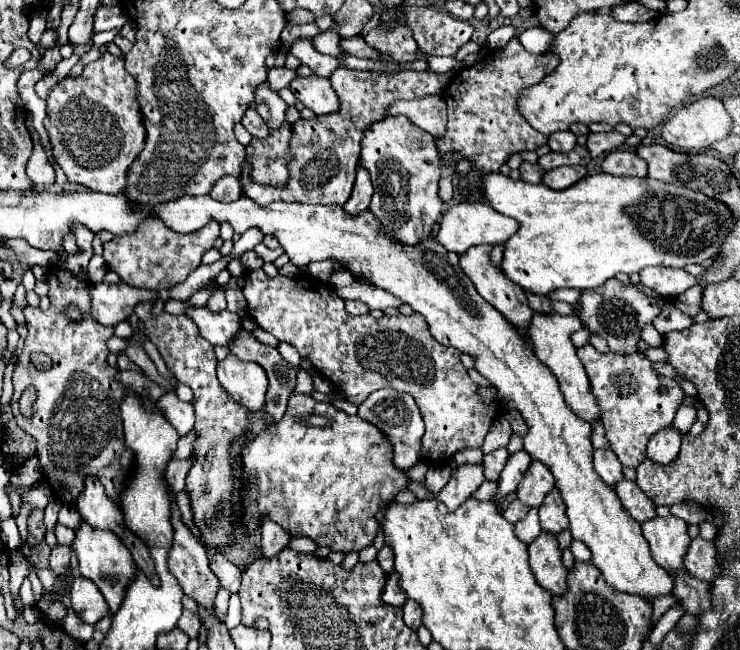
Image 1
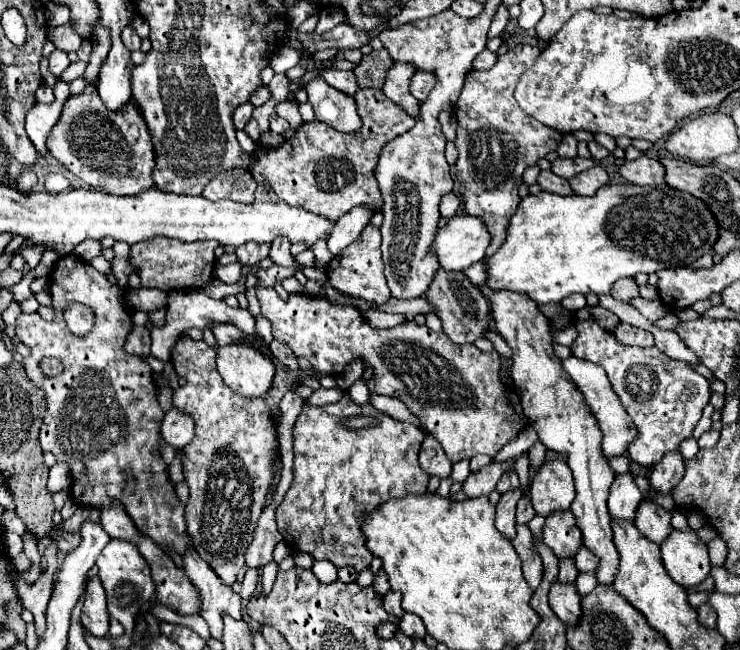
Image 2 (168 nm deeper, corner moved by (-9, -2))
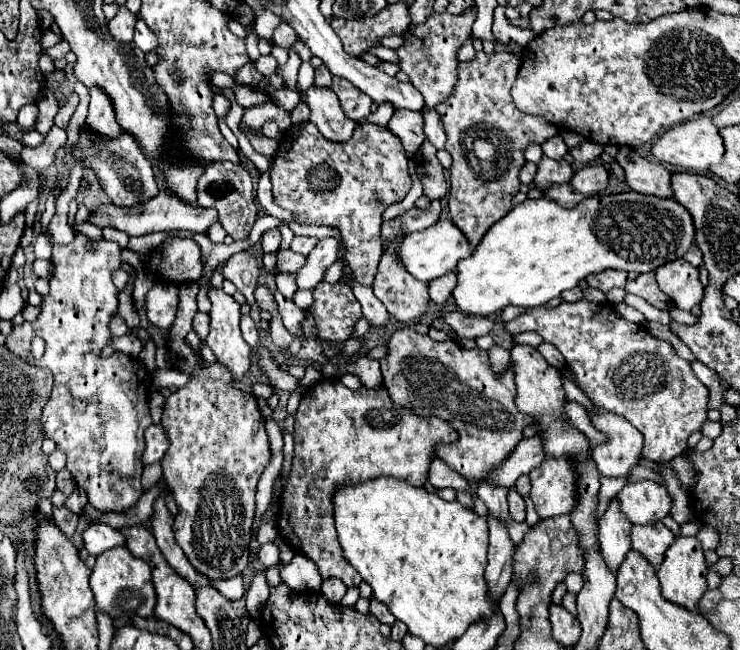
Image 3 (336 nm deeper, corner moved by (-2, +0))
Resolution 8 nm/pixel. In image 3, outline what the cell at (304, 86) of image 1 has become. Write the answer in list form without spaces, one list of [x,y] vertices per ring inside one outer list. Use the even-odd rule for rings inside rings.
[[[313,85],[311,89],[307,89],[307,105],[311,109],[309,123],[313,123],[325,139],[333,143],[343,143],[351,139],[357,123],[349,121],[345,113],[341,113],[337,95],[331,89],[321,89]]]

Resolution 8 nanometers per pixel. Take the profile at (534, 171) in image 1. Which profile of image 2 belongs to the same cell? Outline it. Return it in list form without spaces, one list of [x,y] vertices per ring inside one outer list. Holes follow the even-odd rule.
[[[540,171],[538,175],[538,185],[548,191],[548,193],[558,193],[558,195],[570,195],[570,183],[558,175],[554,175],[552,171]]]

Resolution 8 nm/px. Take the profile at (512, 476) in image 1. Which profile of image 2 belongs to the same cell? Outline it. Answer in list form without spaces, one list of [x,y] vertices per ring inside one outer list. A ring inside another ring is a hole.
[[[518,487],[516,491],[508,491],[500,497],[498,505],[496,505],[496,527],[498,531],[502,531],[508,539],[514,539],[516,535],[516,503],[522,497],[522,487]]]

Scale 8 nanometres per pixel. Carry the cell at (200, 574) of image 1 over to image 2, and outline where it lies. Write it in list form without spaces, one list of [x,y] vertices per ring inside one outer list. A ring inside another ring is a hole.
[[[66,255],[58,259],[52,275],[50,275],[50,295],[52,295],[52,307],[56,311],[54,323],[44,321],[38,313],[20,315],[16,319],[16,335],[30,347],[32,355],[24,359],[24,369],[28,379],[46,391],[46,417],[40,427],[40,445],[44,451],[50,451],[58,463],[66,463],[70,467],[72,475],[72,499],[80,507],[108,507],[110,497],[122,501],[126,513],[132,517],[134,525],[148,537],[156,535],[158,545],[164,549],[168,547],[170,553],[176,553],[184,557],[184,551],[192,547],[192,539],[188,535],[188,525],[184,523],[184,503],[176,495],[174,483],[168,479],[168,465],[164,459],[160,459],[158,451],[158,435],[160,435],[160,421],[164,417],[162,407],[156,401],[156,385],[154,385],[154,373],[148,363],[144,363],[140,357],[130,355],[124,351],[124,341],[128,333],[132,331],[130,315],[124,311],[122,305],[122,291],[120,287],[114,287],[108,283],[106,275],[98,273],[90,263],[84,263],[78,255]],[[72,303],[84,303],[90,305],[96,311],[96,325],[94,329],[78,337],[68,331],[62,309]],[[52,355],[58,357],[64,365],[64,371],[58,377],[46,377],[38,369],[38,363],[42,357]]]

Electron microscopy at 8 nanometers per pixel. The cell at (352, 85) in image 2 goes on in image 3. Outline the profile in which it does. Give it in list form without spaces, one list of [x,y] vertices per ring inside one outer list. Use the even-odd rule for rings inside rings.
[[[335,77],[333,81],[333,91],[337,93],[339,101],[341,101],[341,109],[343,113],[353,119],[353,121],[361,121],[371,113],[371,97],[367,97],[365,93],[361,93],[357,87],[353,87],[349,81],[343,81],[339,77]]]

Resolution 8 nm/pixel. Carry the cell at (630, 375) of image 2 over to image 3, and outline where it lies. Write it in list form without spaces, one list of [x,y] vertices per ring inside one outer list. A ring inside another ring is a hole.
[[[581,299],[575,303],[563,301],[559,307],[553,307],[553,309],[547,309],[547,307],[525,309],[525,313],[505,323],[505,331],[509,335],[517,335],[523,331],[535,331],[543,337],[543,341],[553,343],[565,357],[567,369],[573,373],[577,387],[597,407],[627,419],[635,429],[641,431],[641,435],[645,437],[643,457],[649,461],[655,461],[655,463],[671,461],[675,455],[685,453],[689,435],[701,431],[703,423],[707,421],[709,391],[695,377],[691,363],[681,359],[669,341],[649,335],[645,325],[629,323],[617,317],[613,305],[609,307],[607,303],[593,303],[593,301]]]

